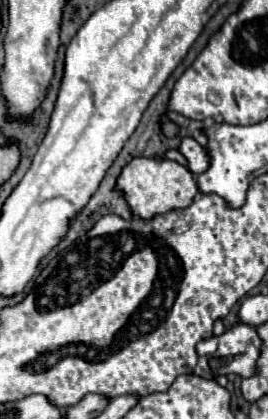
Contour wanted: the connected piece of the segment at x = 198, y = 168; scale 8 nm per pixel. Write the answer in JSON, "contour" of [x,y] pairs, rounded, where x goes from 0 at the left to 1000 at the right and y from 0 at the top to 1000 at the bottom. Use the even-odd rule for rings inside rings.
{"contour":[[[683,329],[668,363],[698,377],[698,401],[713,406],[713,415],[757,415],[780,396],[772,387],[772,363],[757,348],[743,348],[720,329]]]}

